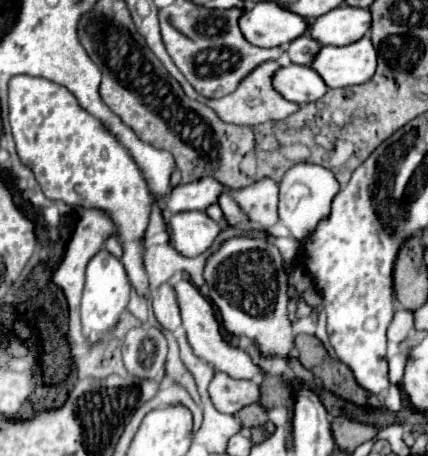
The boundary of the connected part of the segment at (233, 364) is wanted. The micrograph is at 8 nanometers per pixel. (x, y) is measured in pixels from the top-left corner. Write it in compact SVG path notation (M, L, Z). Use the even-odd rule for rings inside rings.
M180 280L174 286L180 288L182 324L186 328L190 346L196 352L196 356L200 356L202 360L206 360L208 364L212 364L218 372L224 372L224 374L228 374L232 378L238 378L238 380L252 380L256 374L262 374L262 370L252 362L252 358L248 356L248 352L244 352L240 348L234 348L234 346L230 346L230 342L226 342L226 338L222 336L220 324L216 320L212 304L198 292L198 288L192 282L188 282L188 280Z

